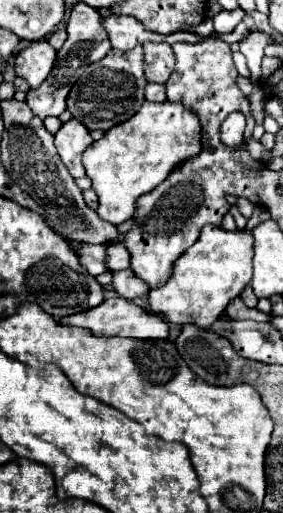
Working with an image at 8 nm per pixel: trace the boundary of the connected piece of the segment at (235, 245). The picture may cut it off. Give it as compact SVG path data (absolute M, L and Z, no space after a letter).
M207 225L193 247L189 247L175 263L175 271L167 281L167 287L149 291L151 311L163 315L169 323L195 323L209 327L223 315L231 299L239 297L253 277L253 235L251 231L239 229L229 233L221 227Z

